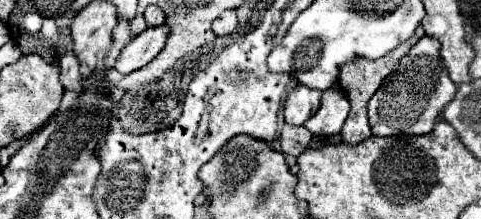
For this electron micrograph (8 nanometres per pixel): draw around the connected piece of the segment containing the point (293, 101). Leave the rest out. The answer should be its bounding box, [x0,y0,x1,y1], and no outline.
[283,85,321,125]

